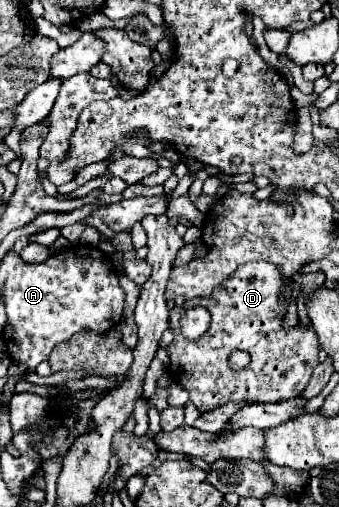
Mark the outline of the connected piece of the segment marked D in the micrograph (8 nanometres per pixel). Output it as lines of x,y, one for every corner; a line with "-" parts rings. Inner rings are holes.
249,262
249,264
239,266
239,270
235,270
235,274
227,282
223,282
223,286
217,286
211,296
191,302
191,306
195,306
195,304
205,306
211,314
211,326
199,340
185,338
181,332
181,326
179,326
179,320
189,304
175,306
171,310
169,324
175,330
175,340
167,346
167,352
171,356
169,374
177,384
181,384
189,392
189,400
197,406
197,410
201,414
211,412
231,400
233,402
247,400
247,398
251,398
251,402
291,400
291,398
301,396
301,392
309,384
313,368
319,364
317,334
315,334
315,330
299,330
297,326
291,330
281,328
281,320
287,312
283,310
283,306
279,306
279,286
281,286
279,270
275,270
275,266
271,266
269,262
-
233,350
245,350
251,354
251,364
247,366
249,372
247,370
233,372
227,366
227,358

